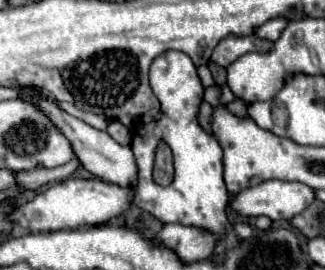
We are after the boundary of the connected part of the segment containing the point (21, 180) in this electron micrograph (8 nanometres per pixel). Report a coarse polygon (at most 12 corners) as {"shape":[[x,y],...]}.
{"shape":[[78,159],[56,169],[16,173],[20,189],[36,191],[62,181],[78,169]]}

